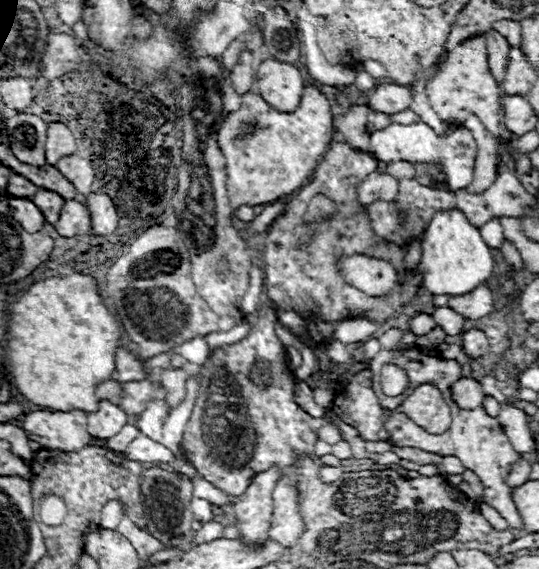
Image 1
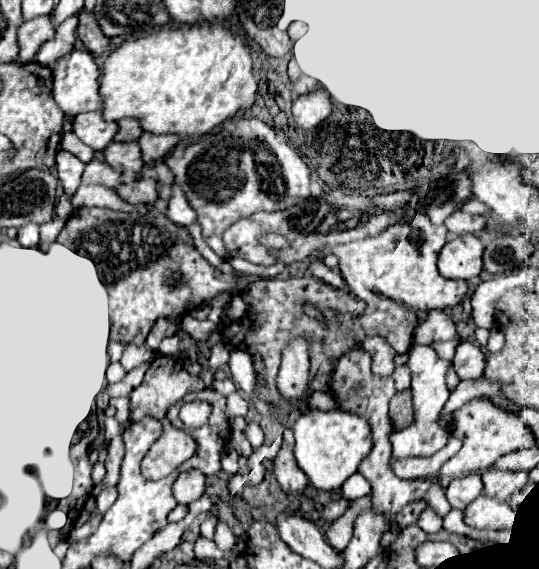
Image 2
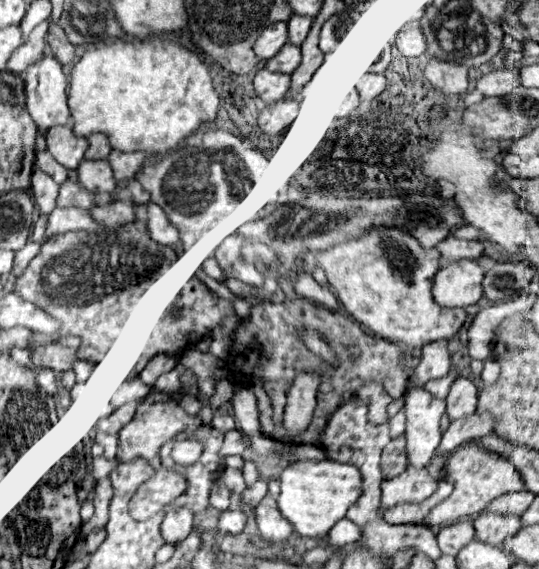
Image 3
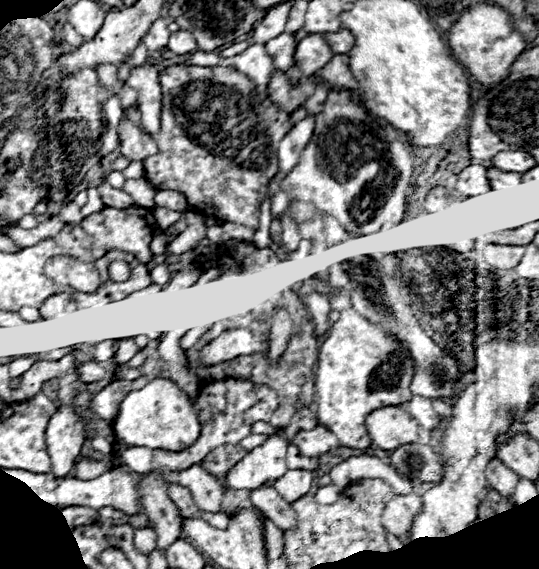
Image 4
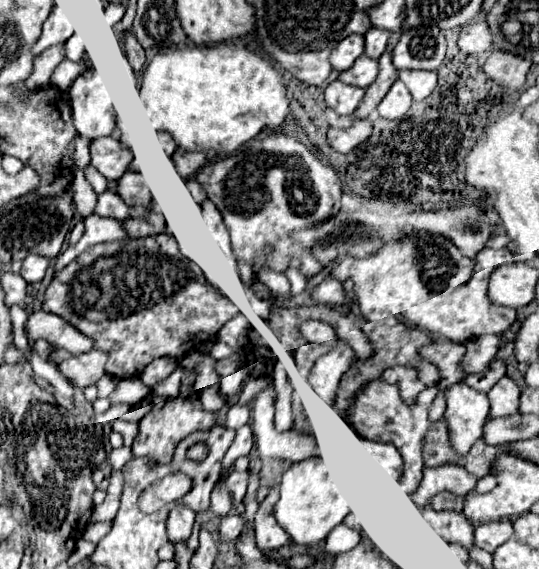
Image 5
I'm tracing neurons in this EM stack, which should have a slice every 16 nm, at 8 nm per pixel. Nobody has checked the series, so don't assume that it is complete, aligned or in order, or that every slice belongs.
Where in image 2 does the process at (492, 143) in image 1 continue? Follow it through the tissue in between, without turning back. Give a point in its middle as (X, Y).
(406, 468)

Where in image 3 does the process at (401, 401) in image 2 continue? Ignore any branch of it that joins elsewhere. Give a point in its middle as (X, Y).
(395, 461)

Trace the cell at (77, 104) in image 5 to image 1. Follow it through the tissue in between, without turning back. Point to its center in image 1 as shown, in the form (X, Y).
(64, 431)

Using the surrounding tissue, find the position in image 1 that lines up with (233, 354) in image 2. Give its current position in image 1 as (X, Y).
(338, 336)

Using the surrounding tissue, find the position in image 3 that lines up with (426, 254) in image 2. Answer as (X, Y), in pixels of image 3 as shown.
(417, 281)

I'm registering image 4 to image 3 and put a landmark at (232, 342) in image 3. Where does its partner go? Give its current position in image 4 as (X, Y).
(228, 241)

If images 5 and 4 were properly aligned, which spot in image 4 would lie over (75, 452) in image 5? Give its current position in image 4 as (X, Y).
(47, 173)

